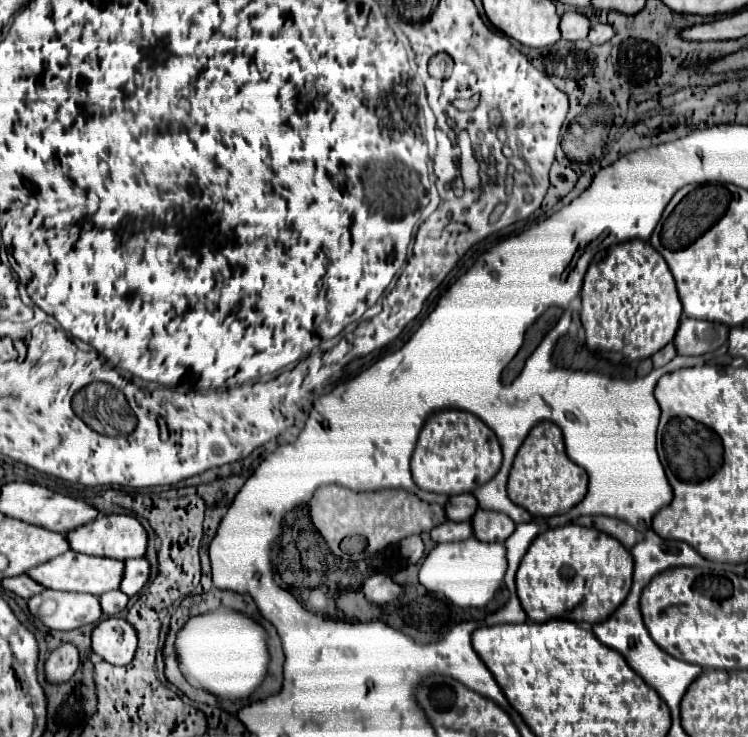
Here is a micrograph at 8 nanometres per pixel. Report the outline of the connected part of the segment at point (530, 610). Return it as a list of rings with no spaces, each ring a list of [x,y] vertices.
[[[563,525],[535,537],[515,581],[521,607],[537,623],[551,617],[601,623],[629,595],[631,577],[633,559],[615,537],[589,527]]]

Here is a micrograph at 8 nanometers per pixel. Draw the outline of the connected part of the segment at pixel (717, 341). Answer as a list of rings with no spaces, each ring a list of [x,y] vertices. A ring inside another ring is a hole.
[[[689,317],[681,319],[677,335],[673,339],[677,355],[703,355],[719,349],[727,341],[729,329],[721,323],[695,321]]]

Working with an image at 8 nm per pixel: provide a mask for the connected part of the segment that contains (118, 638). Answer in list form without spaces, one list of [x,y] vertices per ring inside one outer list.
[[[107,617],[91,635],[91,651],[111,665],[129,665],[137,649],[137,633],[125,619]]]

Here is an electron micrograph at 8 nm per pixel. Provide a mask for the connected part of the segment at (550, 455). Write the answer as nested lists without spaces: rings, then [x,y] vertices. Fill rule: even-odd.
[[[543,421],[531,429],[521,445],[509,473],[507,493],[515,505],[527,509],[533,517],[553,517],[575,507],[587,493],[587,483],[585,469],[575,465],[565,453],[561,429],[555,423]]]

